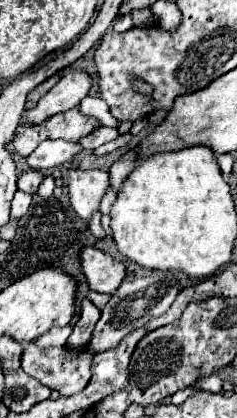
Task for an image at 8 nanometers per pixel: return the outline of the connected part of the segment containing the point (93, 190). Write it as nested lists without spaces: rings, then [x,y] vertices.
[[[80,168],[68,170],[70,204],[84,224],[90,224],[92,214],[98,212],[108,186],[110,186],[108,172],[80,170]]]

